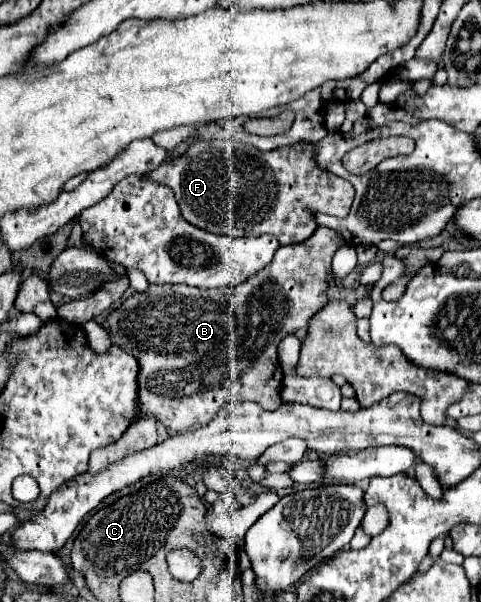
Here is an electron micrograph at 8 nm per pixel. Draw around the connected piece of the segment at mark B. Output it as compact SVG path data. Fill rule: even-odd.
M319 227L307 241L303 243L295 243L295 245L285 245L279 247L273 261L269 265L265 265L265 269L261 269L261 273L255 273L255 277L249 277L249 281L245 285L237 285L231 289L197 289L191 285L149 285L147 291L143 293L133 293L131 297L127 297L115 311L111 311L107 315L107 319L101 323L111 337L111 343L125 349L127 353L131 353L133 357L137 357L139 361L139 401L141 401L141 413L145 413L145 417L155 417L159 419L167 429L175 431L175 433L185 433L191 427L201 427L207 425L213 415L217 413L217 409L229 399L229 397L241 397L241 399L249 399L259 403L263 409L279 409L281 407L281 399L277 397L279 389L281 389L281 379L283 379L283 371L281 365L277 361L277 345L281 343L281 339L285 339L287 335L295 335L299 337L299 341L303 341L307 337L309 331L309 319L323 309L329 301L327 301L327 275L331 273L331 257L335 255L335 251L339 249L339 244L345 244L346 241L342 235L327 229L327 227Z

